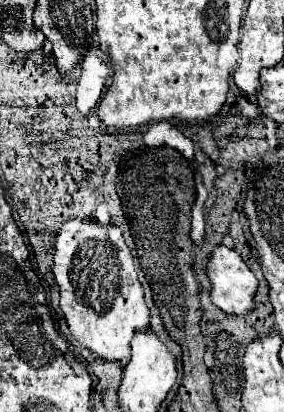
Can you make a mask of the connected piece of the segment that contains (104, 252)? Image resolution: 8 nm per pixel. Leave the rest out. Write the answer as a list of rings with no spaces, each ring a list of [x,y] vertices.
[[[68,219],[56,237],[56,255],[54,255],[54,267],[52,267],[54,279],[60,287],[60,309],[66,317],[66,323],[70,327],[70,333],[74,339],[96,353],[98,357],[106,361],[122,361],[126,363],[130,359],[130,341],[134,333],[148,329],[150,311],[144,303],[144,291],[138,281],[138,275],[134,271],[132,255],[128,245],[122,239],[122,231],[114,225],[102,227],[96,221],[80,221],[80,219]]]

